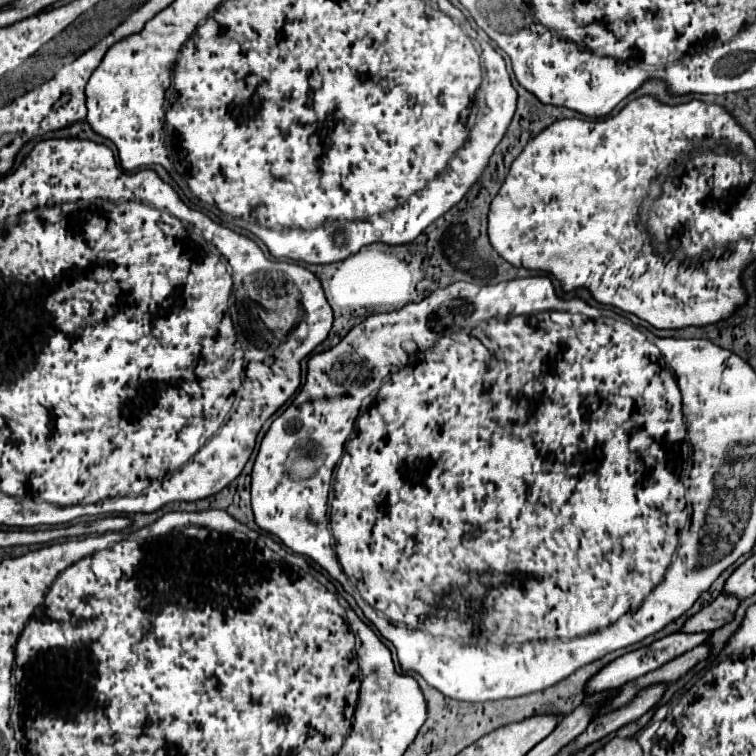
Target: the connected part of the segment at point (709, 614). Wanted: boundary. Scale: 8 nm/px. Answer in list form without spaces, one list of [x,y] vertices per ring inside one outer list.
[[[718,596],[714,602],[704,606],[698,614],[688,618],[684,622],[684,626],[680,628],[680,632],[708,632],[708,630],[716,630],[722,624],[732,620],[738,604],[740,604],[740,600],[734,598],[734,596],[728,596],[728,598],[726,596]]]

